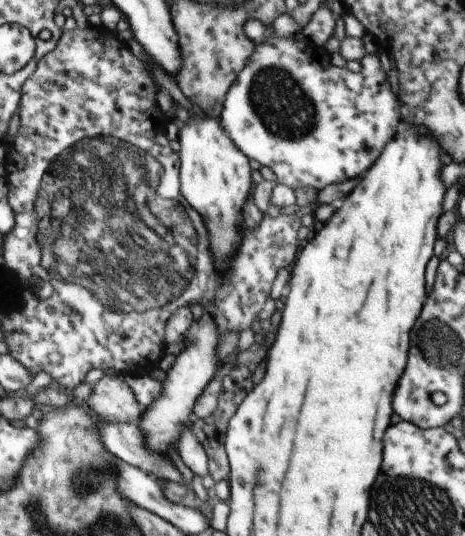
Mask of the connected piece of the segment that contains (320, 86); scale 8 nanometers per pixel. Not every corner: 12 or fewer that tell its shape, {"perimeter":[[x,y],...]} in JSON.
{"perimeter":[[273,34],[220,123],[278,182],[361,176],[399,124],[378,52],[353,72]]}

